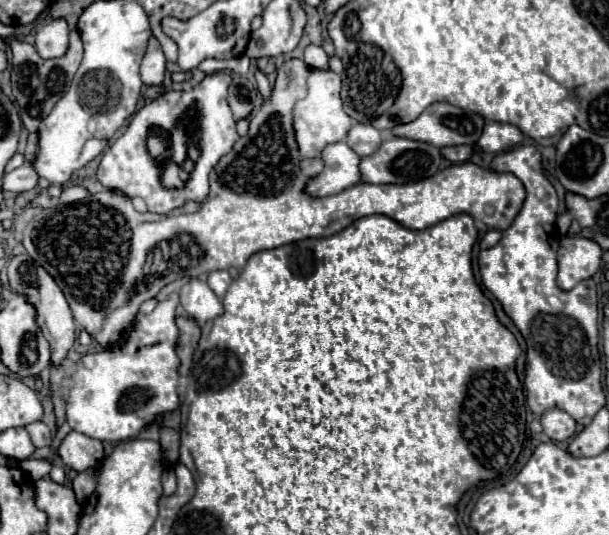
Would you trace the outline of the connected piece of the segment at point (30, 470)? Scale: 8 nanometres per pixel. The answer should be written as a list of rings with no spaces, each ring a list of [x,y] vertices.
[[[30,457],[30,459],[26,459],[26,461],[20,463],[20,469],[22,469],[24,473],[28,473],[32,481],[38,481],[38,479],[42,479],[42,477],[48,477],[52,465],[50,465],[48,461],[44,461],[44,459],[40,461],[40,459],[32,459],[32,457]]]

